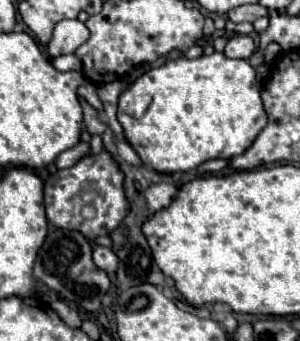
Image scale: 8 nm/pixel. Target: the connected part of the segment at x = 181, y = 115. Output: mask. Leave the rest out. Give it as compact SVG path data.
M212 53L198 59L180 57L144 73L120 95L118 121L146 167L176 173L210 159L242 155L266 127L268 117L250 61Z

